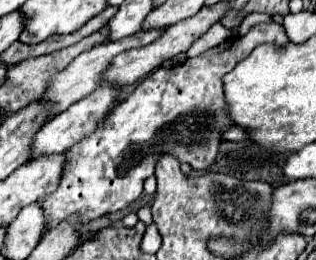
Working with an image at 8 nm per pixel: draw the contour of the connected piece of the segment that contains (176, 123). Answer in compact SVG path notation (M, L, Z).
M259 23L247 35L227 39L203 55L187 59L179 67L159 67L149 73L131 95L111 109L91 135L63 153L65 165L59 187L39 201L45 213L45 231L57 227L71 215L79 215L83 223L89 223L133 203L143 193L143 183L153 175L155 161L161 153L173 153L195 171L209 169L219 151L221 131L231 127L225 111L223 75L243 61L257 45L285 45L287 41L283 25Z

